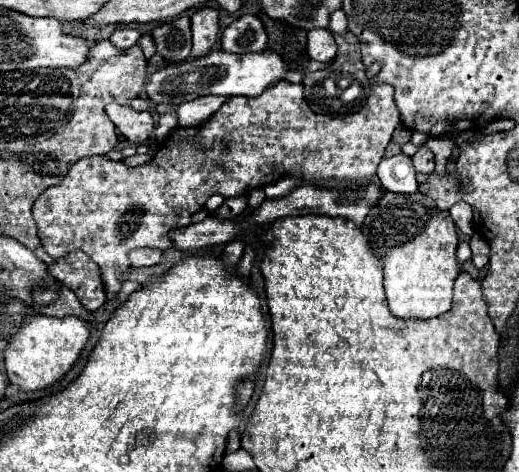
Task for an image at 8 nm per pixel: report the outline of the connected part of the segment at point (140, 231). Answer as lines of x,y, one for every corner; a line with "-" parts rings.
278,81
276,85
268,87
260,97
230,97
226,103
222,103
222,107
220,107
214,115
208,117
208,121
204,121
204,123
200,123
200,125
196,125
196,127
176,127
176,129
172,131
172,135
168,135
166,141
158,147
154,159
152,159
150,163
142,165
142,167
126,167
124,163
120,163
120,161
110,161
110,159
106,159
104,155
94,155
94,157
84,157
84,159
80,159
78,163
72,165
72,169
68,171
68,175
62,179
60,185
54,185
54,187
46,189
46,191
36,199
32,213
34,213
34,221
36,221
36,225
38,225
38,237
40,237
40,241
42,241
42,247
46,249
46,253
48,253
50,257
54,257
54,259
64,257
64,255
66,255
68,251
72,251
72,249
82,249
84,253
88,253
88,257
90,257
90,259
100,267
100,271
102,271
102,279
104,279
104,285
106,285
106,295
108,295
108,299
114,299
116,293
118,293
118,289
120,289
120,285
122,285
122,281
126,279
124,273
130,271
130,261
128,261
126,253
128,253
130,249
136,249
136,247
156,247
156,249
164,249
164,245
170,245
170,241
168,241
168,231
174,229
174,227
186,227
186,225
190,225
192,213
196,213
198,209
202,209
208,197
212,197
212,195
222,195
224,199
232,199
232,197
238,197
238,195
246,195
246,193
250,193
250,189
252,189
252,191
254,191
254,189
262,189
262,187
266,185
266,179
268,179
268,185
272,185
272,183
276,183
278,179
282,179
282,175
286,177
286,175
290,175
290,173
294,173
294,171
300,171
300,177
302,177
306,183
312,183
312,185
316,185
316,183
320,183
320,181
358,181
358,179
360,179
362,183
366,183
366,181
370,181
370,179
376,177
378,163
382,161
384,151
386,151
386,145
390,143
392,133
394,133
394,129
396,129
398,125
400,125
400,113
398,113
396,105
394,105
392,87
386,85
386,83
376,83
376,81
372,81
372,95
368,97
366,105
364,105
360,111
356,111
356,113
352,113
352,115
328,117
328,115
318,115
318,113
314,113
314,111
308,107
308,103
304,101
304,85
302,85
302,83

